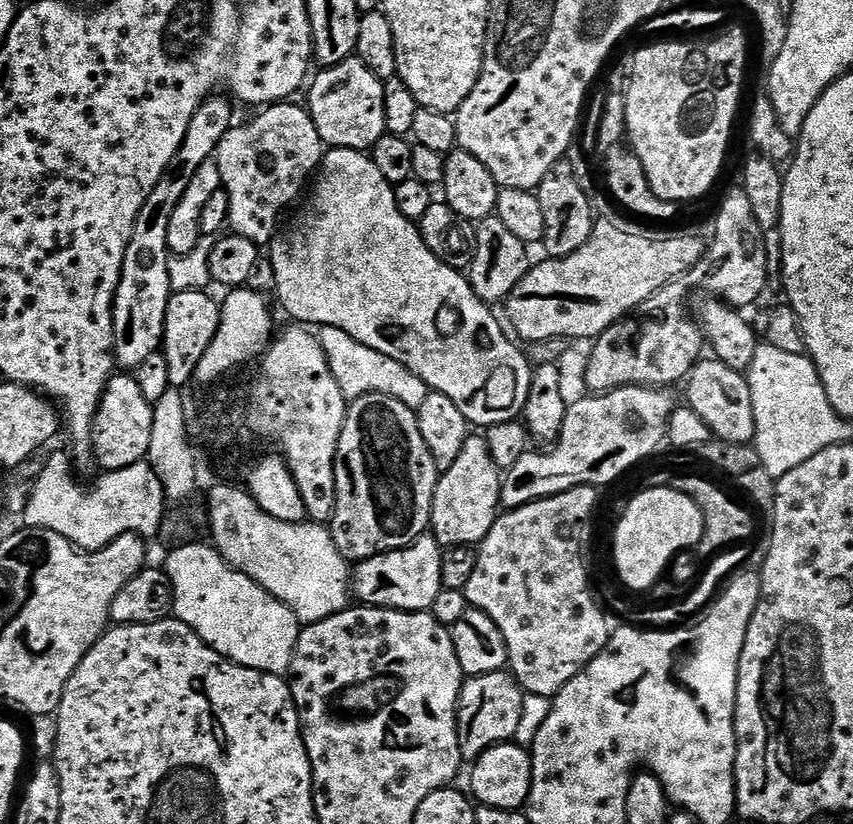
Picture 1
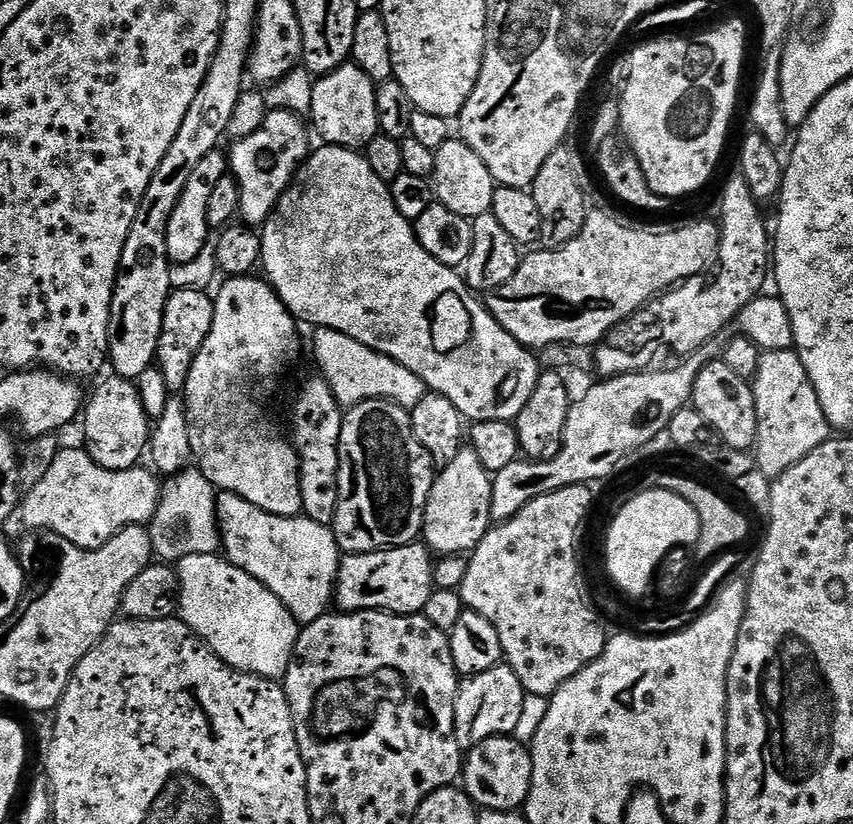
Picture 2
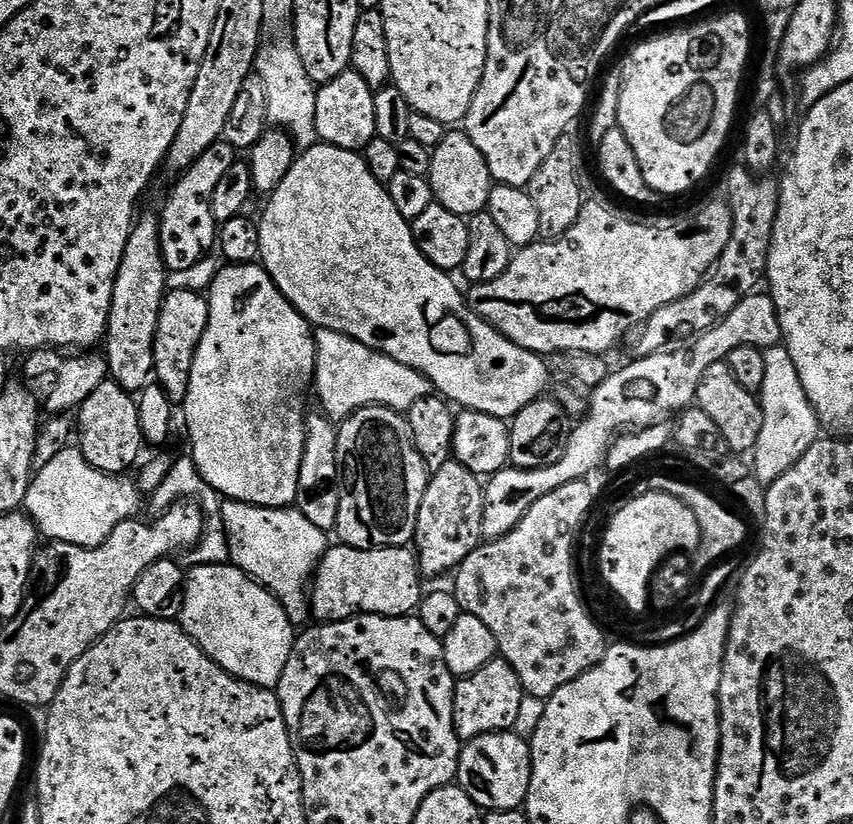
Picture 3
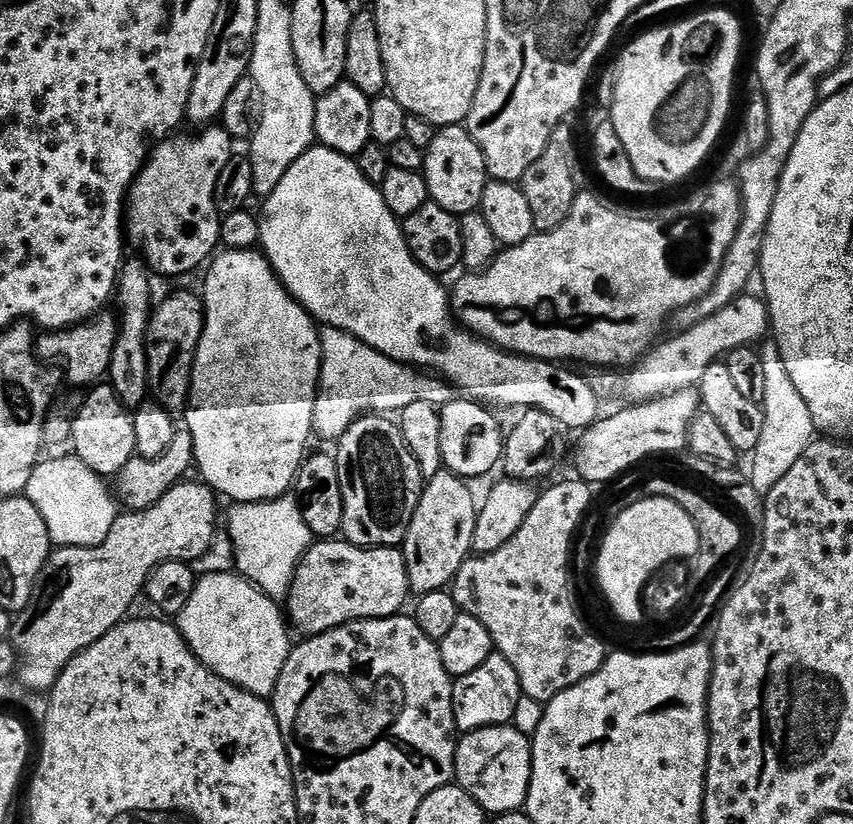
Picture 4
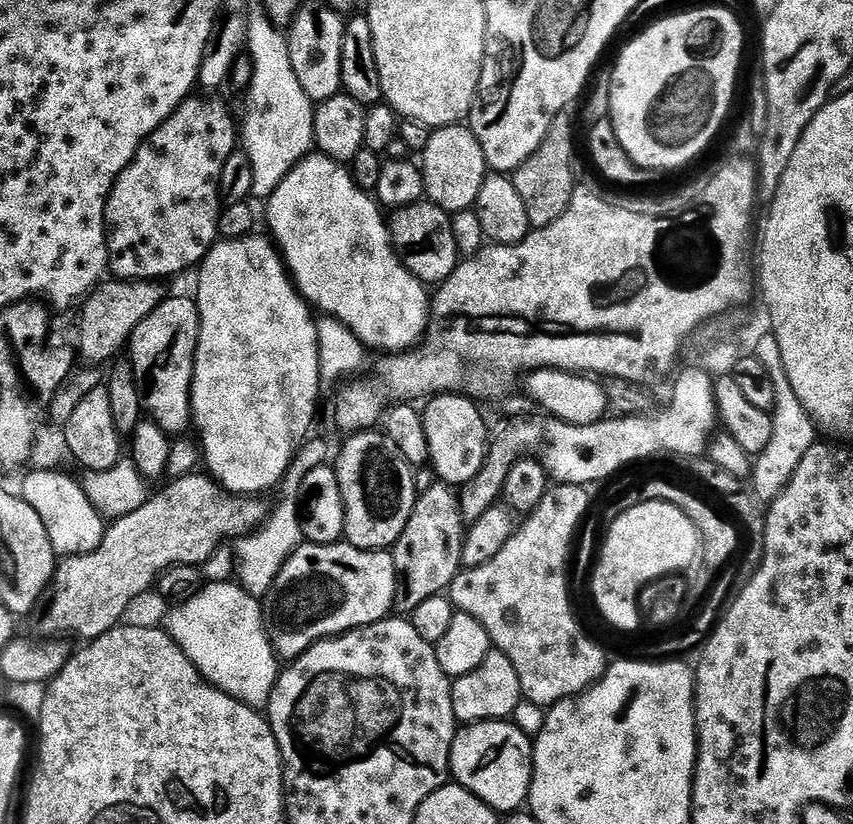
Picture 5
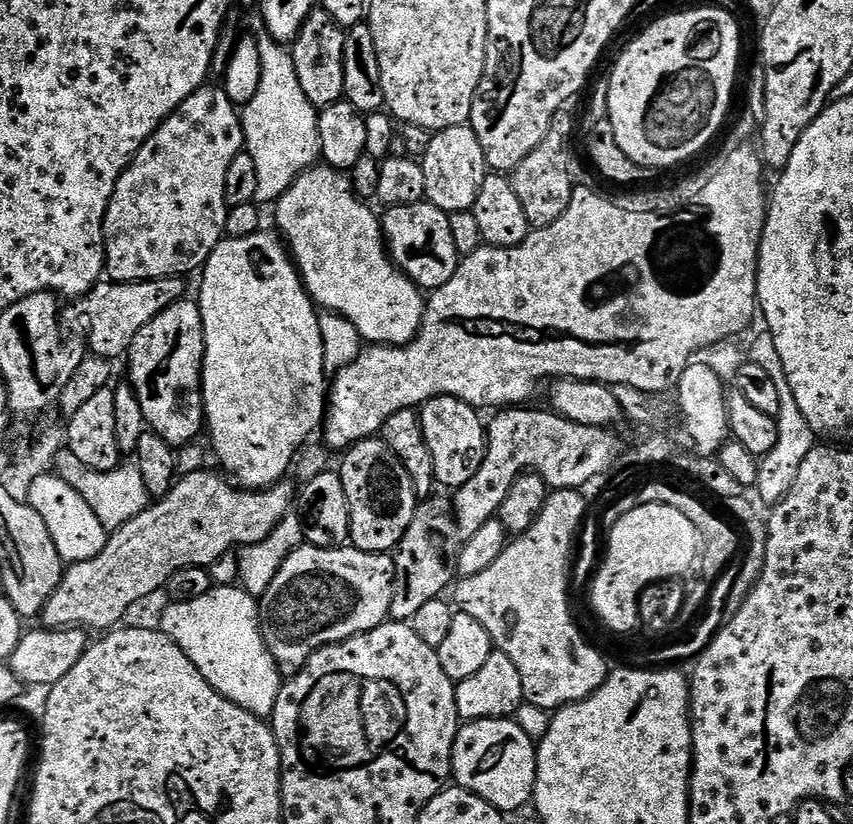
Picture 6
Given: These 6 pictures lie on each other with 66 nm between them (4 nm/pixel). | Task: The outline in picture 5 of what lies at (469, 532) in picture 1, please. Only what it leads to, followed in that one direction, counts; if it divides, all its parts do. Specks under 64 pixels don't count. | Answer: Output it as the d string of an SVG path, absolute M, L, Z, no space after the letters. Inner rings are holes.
M432 482L425 492L423 489L417 495L406 530L402 530L402 538L390 549L400 587L394 605L397 613L410 614L414 606L426 602L426 598L447 593L462 570L466 519L460 513L459 498L452 492L455 491L443 482Z

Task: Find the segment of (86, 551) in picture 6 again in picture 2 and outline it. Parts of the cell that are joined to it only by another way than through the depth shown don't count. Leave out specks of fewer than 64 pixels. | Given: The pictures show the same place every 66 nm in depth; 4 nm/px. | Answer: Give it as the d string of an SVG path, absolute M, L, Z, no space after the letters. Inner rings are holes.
M64 446L51 463L50 470L43 475L42 482L26 492L19 506L18 516L24 519L25 529L53 532L66 538L66 542L74 542L74 546L79 548L100 548L110 542L110 538L117 536L123 528L129 528L132 524L150 524L159 504L161 485L161 481L156 481L144 466L126 470L106 470L94 463L83 447Z

